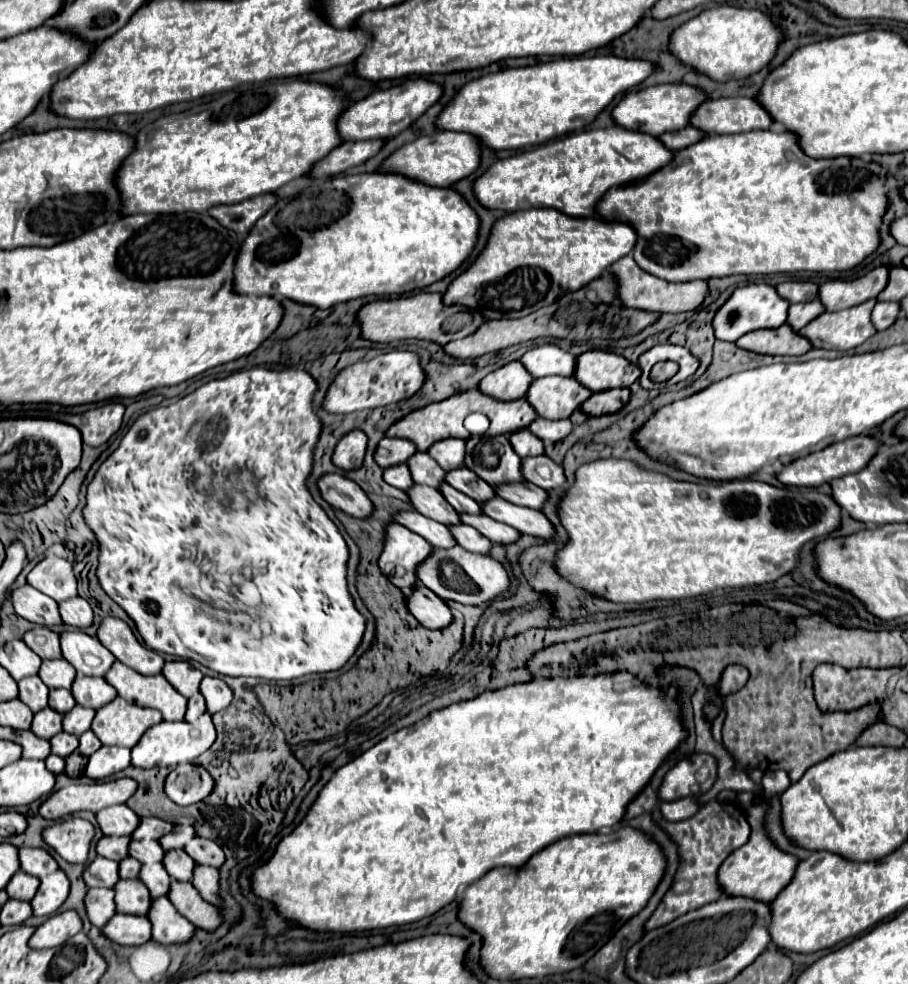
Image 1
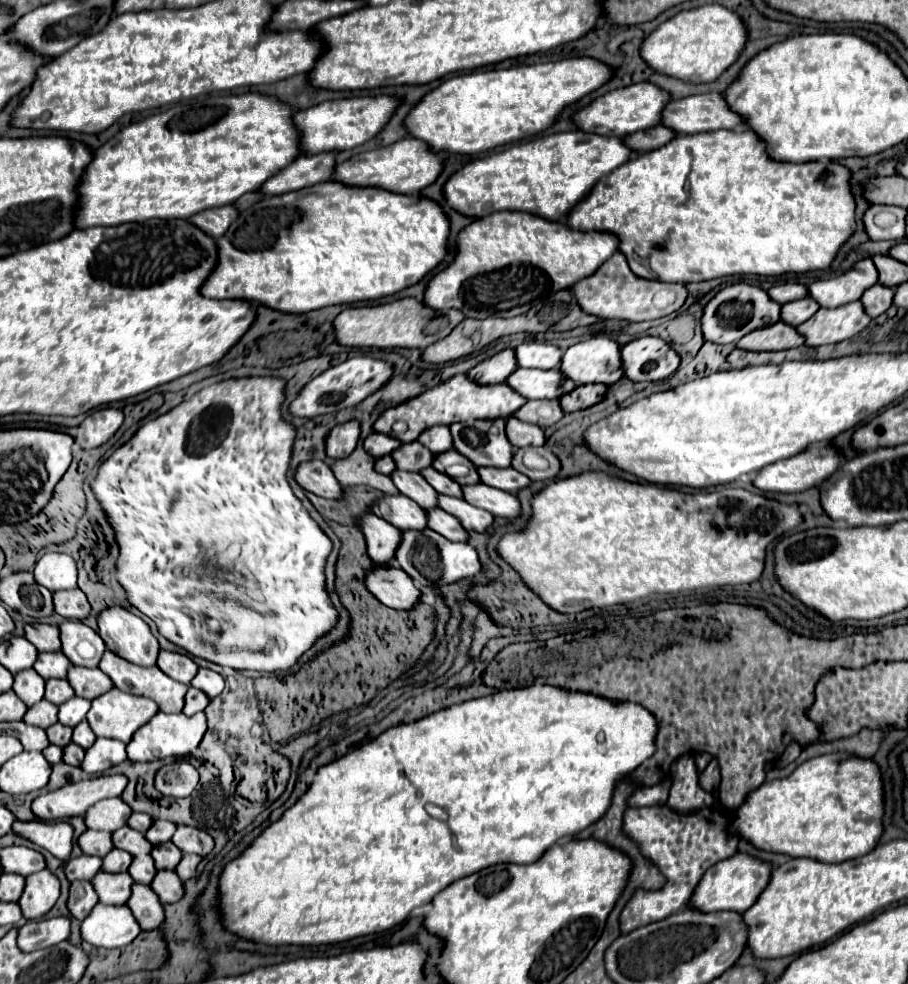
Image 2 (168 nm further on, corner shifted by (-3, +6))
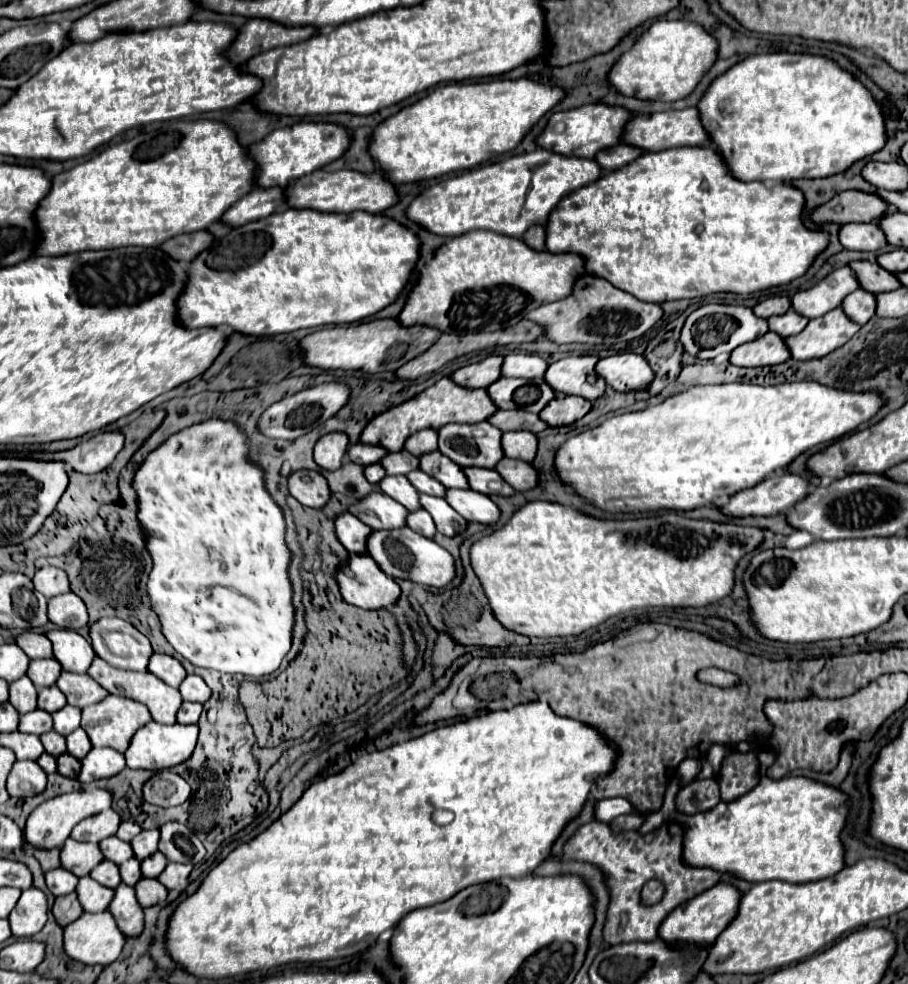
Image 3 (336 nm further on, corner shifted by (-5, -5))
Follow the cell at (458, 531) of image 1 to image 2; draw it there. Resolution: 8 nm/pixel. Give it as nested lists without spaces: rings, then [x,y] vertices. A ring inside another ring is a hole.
[[[441,508],[427,510],[427,518],[429,518],[429,528],[439,532],[441,536],[445,536],[447,540],[453,540],[453,542],[469,540],[469,532],[463,528],[463,524],[459,524],[459,520],[455,520],[455,516],[443,512]]]

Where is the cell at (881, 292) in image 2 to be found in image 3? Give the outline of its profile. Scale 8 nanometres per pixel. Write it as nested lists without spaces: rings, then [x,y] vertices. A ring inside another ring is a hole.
[[[857,289],[843,299],[841,309],[845,311],[845,315],[849,315],[849,319],[863,325],[875,315],[875,297],[863,289]]]

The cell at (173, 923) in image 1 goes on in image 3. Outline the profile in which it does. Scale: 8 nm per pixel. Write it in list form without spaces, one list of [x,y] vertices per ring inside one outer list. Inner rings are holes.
[[[121,883],[115,889],[113,903],[109,903],[109,913],[113,915],[117,927],[121,927],[121,931],[125,935],[139,935],[141,933],[141,929],[143,929],[143,909],[135,899],[133,887]]]

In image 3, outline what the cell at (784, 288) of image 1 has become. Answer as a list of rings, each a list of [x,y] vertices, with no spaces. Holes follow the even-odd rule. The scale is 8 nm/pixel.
[[[769,297],[769,299],[761,301],[761,303],[757,303],[757,305],[753,307],[753,313],[755,313],[757,317],[767,319],[767,317],[771,317],[771,315],[783,315],[783,313],[787,313],[789,309],[791,309],[789,297]]]

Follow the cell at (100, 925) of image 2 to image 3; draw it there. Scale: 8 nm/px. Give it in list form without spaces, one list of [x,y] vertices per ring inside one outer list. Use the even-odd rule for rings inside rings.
[[[109,911],[103,913],[83,913],[79,919],[75,919],[73,923],[69,923],[63,929],[63,947],[65,953],[73,959],[73,961],[81,961],[85,965],[109,965],[113,963],[125,943],[125,935],[119,931],[113,915],[109,915]]]

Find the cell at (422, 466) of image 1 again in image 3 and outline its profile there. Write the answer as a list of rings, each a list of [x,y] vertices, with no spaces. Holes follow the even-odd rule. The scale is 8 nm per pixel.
[[[397,451],[397,453],[387,453],[385,459],[381,459],[381,465],[385,467],[387,475],[407,475],[409,471],[419,469],[417,457],[409,455],[409,451]]]

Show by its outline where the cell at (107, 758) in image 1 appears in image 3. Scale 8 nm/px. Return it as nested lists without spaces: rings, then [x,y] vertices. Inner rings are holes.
[[[93,747],[85,759],[81,759],[81,771],[79,771],[79,781],[81,783],[91,783],[95,779],[105,779],[117,775],[125,767],[123,753],[113,751],[113,749],[103,749],[103,747]]]

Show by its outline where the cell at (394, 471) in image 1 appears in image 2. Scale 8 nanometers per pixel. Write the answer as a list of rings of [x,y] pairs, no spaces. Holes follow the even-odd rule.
[[[383,456],[383,458],[377,458],[377,460],[375,460],[375,470],[381,472],[381,474],[387,474],[387,476],[389,476],[395,468],[397,468],[397,466],[395,466],[395,462],[393,462],[391,456]]]

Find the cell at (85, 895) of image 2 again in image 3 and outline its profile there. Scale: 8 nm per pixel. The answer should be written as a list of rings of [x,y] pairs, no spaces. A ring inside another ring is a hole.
[[[73,893],[57,897],[55,903],[53,903],[53,917],[57,919],[57,923],[61,927],[65,927],[71,921],[75,921],[81,913],[83,913],[83,909],[81,909],[81,905],[77,901],[77,895],[73,895]]]

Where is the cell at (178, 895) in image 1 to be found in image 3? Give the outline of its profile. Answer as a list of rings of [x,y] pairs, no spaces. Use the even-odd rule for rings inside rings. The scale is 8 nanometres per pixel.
[[[141,879],[141,883],[135,883],[135,895],[141,907],[151,907],[165,903],[167,899],[167,889],[157,881],[157,879]]]

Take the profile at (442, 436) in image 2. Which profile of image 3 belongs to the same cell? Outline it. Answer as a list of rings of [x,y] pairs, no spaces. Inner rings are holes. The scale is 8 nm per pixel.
[[[421,429],[417,433],[413,433],[413,437],[409,437],[405,441],[405,447],[409,453],[413,455],[423,455],[423,453],[429,453],[429,451],[435,451],[437,449],[437,431],[435,429]]]

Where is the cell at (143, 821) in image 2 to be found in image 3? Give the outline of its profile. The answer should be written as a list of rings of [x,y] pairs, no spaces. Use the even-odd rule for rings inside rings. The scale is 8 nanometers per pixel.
[[[121,821],[121,827],[117,829],[115,835],[119,839],[123,839],[123,841],[131,841],[139,831],[141,831],[141,827],[137,823],[133,823],[133,821]]]

